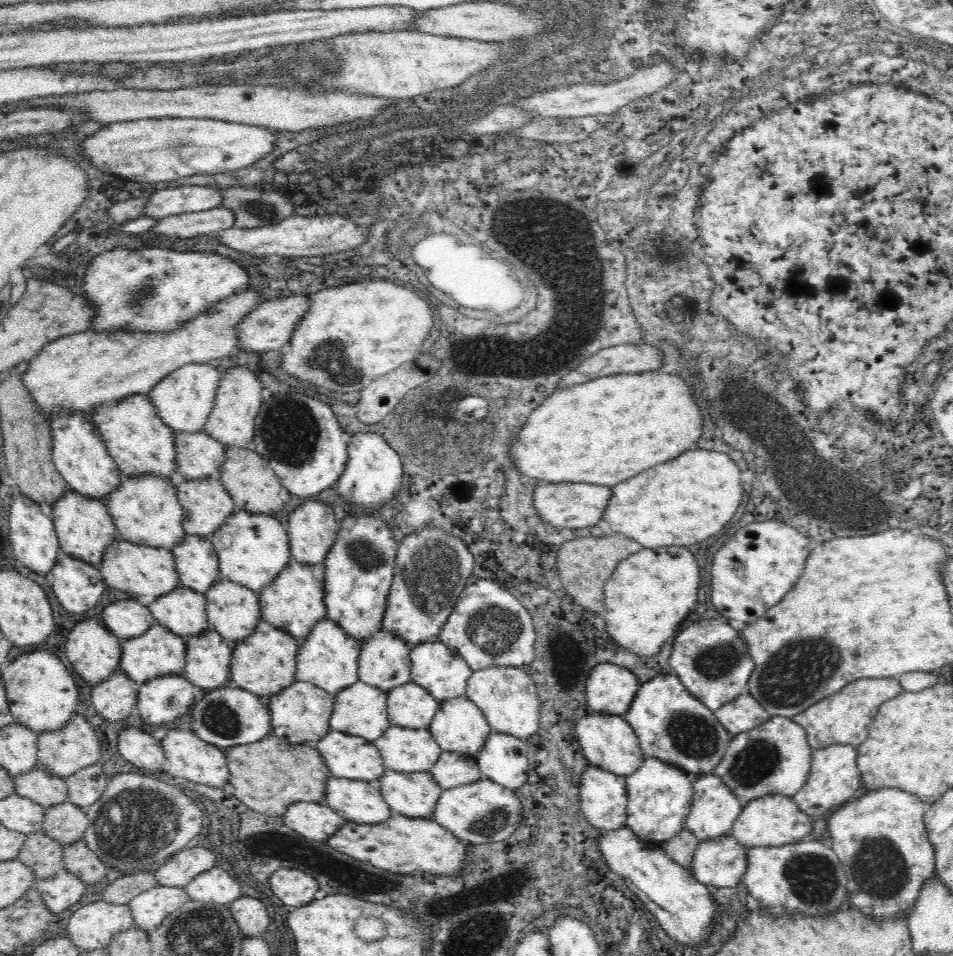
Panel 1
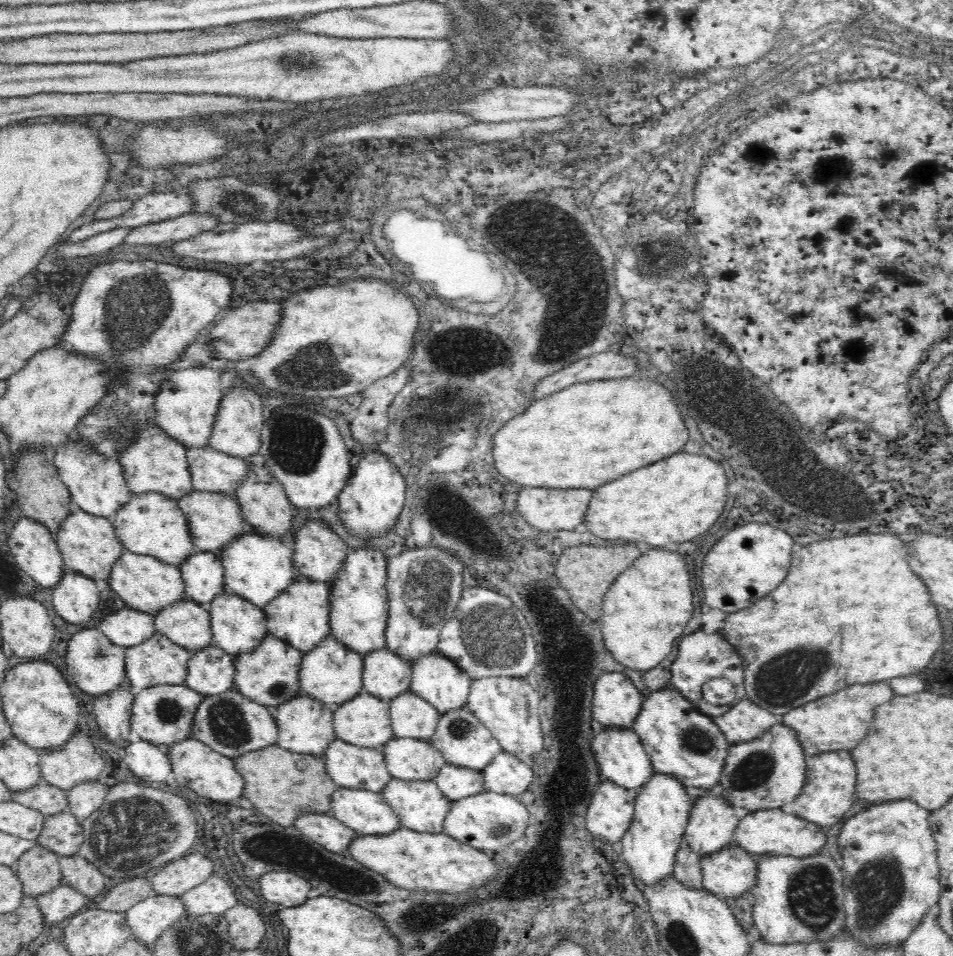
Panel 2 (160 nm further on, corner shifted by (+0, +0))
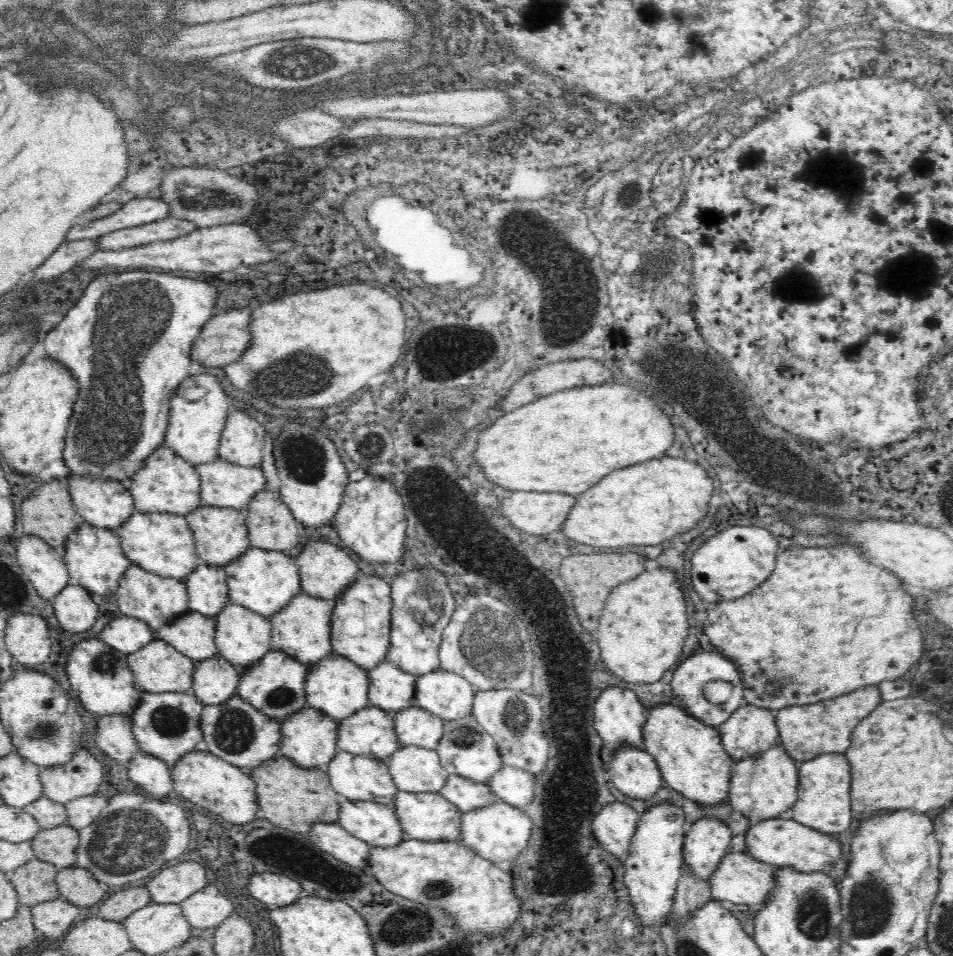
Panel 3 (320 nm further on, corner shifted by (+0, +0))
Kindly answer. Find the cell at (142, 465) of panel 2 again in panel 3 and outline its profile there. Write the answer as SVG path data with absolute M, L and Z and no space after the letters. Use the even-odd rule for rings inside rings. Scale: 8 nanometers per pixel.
M165 445L146 460L145 466L128 480L127 485L138 513L158 512L186 517L201 506L201 479L196 467L180 459L172 448Z

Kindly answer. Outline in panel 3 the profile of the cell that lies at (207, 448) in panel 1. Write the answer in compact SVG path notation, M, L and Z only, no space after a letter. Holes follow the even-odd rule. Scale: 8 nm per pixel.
M217 459L215 462L196 467L196 471L201 479L201 506L244 511L249 508L248 504L252 502L252 498L267 486L266 478L259 466L242 467L238 464L228 463L223 459Z

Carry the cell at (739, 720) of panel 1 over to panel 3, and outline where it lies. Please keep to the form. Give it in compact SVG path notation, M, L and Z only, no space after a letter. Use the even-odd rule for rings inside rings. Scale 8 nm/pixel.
M747 704L737 708L717 727L724 750L736 762L779 744L776 712Z

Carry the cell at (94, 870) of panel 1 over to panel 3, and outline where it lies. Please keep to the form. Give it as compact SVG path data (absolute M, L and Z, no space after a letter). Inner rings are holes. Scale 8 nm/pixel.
M64 868L56 875L56 882L61 897L81 910L82 906L100 902L104 896L104 890L98 885L99 880L85 868Z

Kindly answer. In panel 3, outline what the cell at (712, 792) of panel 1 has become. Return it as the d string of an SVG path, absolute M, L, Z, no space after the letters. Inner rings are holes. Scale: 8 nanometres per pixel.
M703 817L685 832L683 846L684 869L708 882L716 872L730 846L732 831L717 818Z

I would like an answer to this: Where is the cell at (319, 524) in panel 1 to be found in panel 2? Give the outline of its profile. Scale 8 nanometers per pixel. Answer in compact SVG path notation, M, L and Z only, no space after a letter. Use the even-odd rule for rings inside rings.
M320 519L304 524L294 538L294 568L299 575L320 583L332 583L340 572L349 546Z

